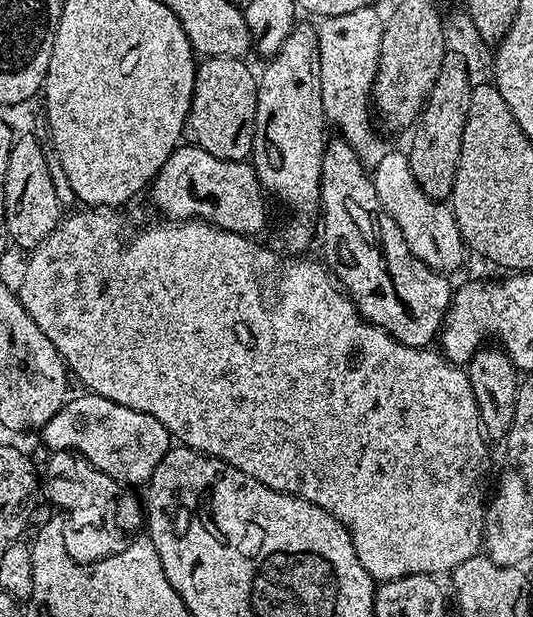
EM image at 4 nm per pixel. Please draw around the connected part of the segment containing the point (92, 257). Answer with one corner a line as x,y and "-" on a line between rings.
78,210
82,211
76,212
75,215
67,214
59,222
58,228
39,247
29,252
27,259
30,260
27,261
26,272
22,275
22,284
17,284
16,294
24,305
24,309
32,317
32,321
36,321
36,325
40,325
44,337
48,337
48,341
52,341
54,348
61,353
69,374
73,378
75,375
84,386
91,387
99,395
95,395
99,400
105,401
118,409
148,413
148,417
156,417
156,421
160,421
160,425
164,425
164,429
168,429
171,437
177,440
181,446
191,447
193,451
198,451
202,455
210,455
214,459
222,459
228,465
240,469
240,473
248,473
248,477
256,477
256,481
268,485
274,491
283,491
285,495
295,495
304,501
312,501
312,505
320,505
320,509
332,513
332,517
336,517
336,521
340,521
340,525
344,525
344,529
348,529
348,533
352,537
352,545
356,549
356,557
360,557
360,565
364,565
364,569
368,569
368,573
375,581
399,579
405,575
438,577
441,576
441,571
452,573
461,563
468,561
483,550
485,513
488,504
486,478
490,475
490,451
486,448
488,436
482,430
482,422
480,421
480,413
476,405
476,397
472,393
470,376
461,366
449,363
445,355
437,350
424,347
409,347
408,345
397,343
384,329
372,325
354,308
353,301
340,286
325,262
318,260
317,263
314,259
302,259
306,257
290,257
294,259
286,259
283,263
273,263
272,260
266,259
265,253
254,244
255,240
253,238
240,233
225,231
214,226
213,223
203,223
200,219
150,223
147,227
140,228
135,235
126,236
126,231
122,228
122,219
118,216
119,212
117,210

